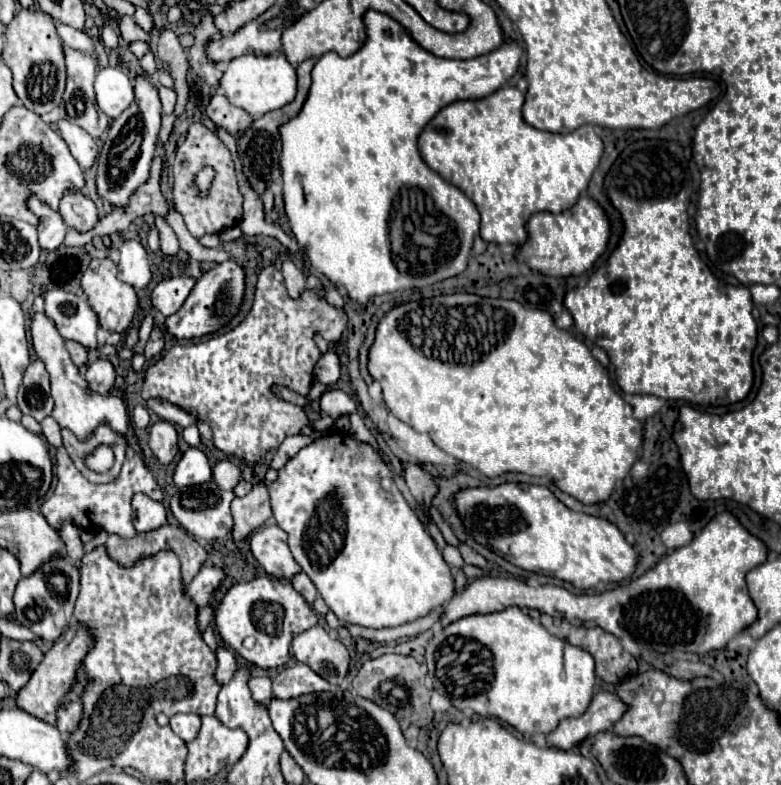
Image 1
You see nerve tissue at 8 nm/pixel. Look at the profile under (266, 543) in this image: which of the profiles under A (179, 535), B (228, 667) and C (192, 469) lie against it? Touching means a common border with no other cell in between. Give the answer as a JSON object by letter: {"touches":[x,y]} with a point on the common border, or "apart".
{"A":"apart","B":"apart","C":"apart"}

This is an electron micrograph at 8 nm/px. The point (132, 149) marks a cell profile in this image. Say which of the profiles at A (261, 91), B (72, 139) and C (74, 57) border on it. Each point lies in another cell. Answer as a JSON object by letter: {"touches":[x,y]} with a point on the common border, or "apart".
{"A":"apart","B":{"touches":[99,152]},"C":{"touches":[107,127]}}

